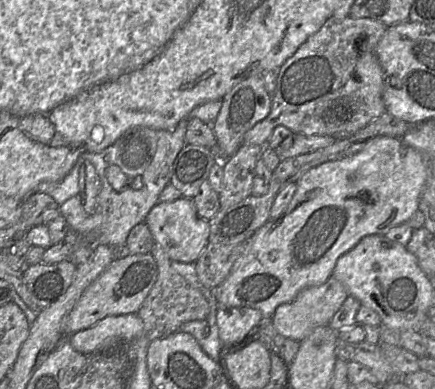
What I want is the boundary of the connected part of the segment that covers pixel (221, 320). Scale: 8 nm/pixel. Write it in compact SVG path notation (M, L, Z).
M218 304L216 313L216 324L219 338L221 340L220 349L241 339L252 327L262 323L262 314L259 310L250 307L227 307Z

